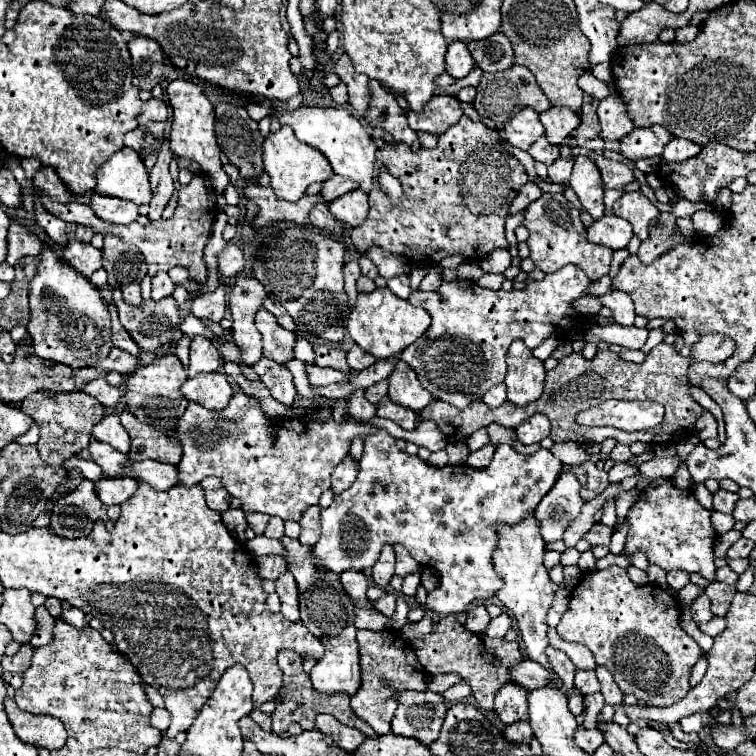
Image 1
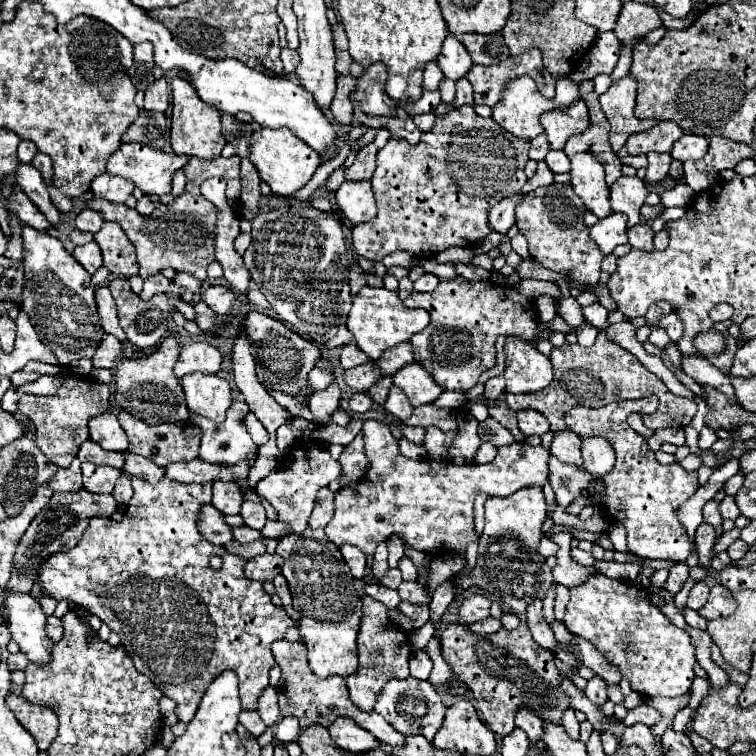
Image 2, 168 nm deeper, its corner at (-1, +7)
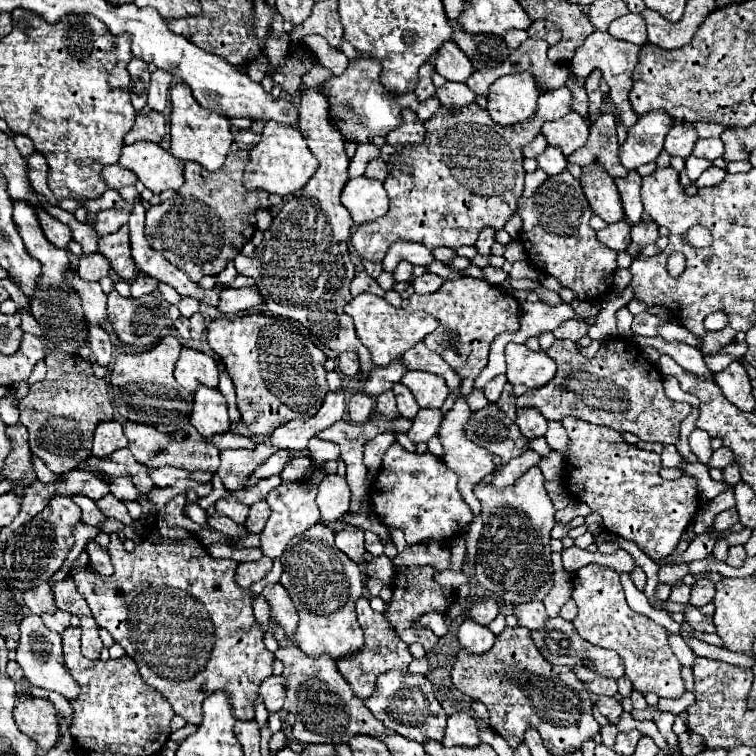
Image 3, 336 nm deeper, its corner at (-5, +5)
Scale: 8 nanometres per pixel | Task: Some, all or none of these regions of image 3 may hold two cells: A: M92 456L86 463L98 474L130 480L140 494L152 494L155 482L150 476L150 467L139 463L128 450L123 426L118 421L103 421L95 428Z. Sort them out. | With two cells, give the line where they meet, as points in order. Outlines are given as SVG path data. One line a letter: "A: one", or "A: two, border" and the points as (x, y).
A: two, border (127, 448), (118, 448), (102, 458), (92, 456)

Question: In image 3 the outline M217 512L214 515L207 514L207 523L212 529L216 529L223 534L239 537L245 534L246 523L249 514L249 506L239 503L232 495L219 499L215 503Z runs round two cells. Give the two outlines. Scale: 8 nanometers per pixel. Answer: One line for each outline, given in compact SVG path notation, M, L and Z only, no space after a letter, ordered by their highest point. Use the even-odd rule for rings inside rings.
M232 495L224 499L219 499L214 506L217 512L229 517L229 519L237 523L237 526L246 523L249 514L249 506L244 503L239 503Z
M216 512L214 515L207 514L206 517L208 525L223 534L239 537L247 532L244 525L237 526L237 523L219 512Z

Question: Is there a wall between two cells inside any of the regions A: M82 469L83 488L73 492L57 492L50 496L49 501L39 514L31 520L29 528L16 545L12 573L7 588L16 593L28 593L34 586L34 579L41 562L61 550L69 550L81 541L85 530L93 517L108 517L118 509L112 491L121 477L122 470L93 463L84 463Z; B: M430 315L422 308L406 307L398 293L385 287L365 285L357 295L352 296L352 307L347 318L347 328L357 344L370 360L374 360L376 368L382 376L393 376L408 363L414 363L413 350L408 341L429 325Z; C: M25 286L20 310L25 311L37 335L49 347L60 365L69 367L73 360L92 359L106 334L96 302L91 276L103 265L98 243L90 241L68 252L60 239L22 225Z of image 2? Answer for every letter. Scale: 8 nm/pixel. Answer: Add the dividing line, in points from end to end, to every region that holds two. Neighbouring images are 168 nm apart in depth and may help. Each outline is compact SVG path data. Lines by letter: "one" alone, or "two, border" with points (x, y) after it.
A: two, border (83, 488), (93, 493), (111, 494)
B: two, border (407, 342), (403, 341), (387, 348), (374, 360)
C: two, border (72, 253), (72, 256), (84, 270), (91, 275)

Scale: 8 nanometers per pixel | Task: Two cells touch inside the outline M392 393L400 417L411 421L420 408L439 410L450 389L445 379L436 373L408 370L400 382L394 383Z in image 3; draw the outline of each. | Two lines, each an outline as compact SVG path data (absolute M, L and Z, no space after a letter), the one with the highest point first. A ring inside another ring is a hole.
M408 370L400 383L413 393L419 408L439 410L450 393L445 379L436 373Z
M394 383L392 387L392 393L395 394L396 405L400 413L400 417L404 419L412 420L419 411L419 404L413 393L403 385L403 383Z

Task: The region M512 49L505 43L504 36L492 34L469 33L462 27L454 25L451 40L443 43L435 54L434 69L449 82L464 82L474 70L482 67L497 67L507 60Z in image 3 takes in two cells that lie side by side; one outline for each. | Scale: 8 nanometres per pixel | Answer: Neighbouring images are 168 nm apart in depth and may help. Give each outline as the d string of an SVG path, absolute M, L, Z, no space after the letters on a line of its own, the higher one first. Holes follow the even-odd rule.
M454 25L451 40L470 59L474 70L482 67L497 67L507 60L512 49L505 43L504 36L469 33Z
M453 40L443 43L437 50L435 58L436 73L449 82L464 82L474 73L470 59L463 54L457 44L453 43Z

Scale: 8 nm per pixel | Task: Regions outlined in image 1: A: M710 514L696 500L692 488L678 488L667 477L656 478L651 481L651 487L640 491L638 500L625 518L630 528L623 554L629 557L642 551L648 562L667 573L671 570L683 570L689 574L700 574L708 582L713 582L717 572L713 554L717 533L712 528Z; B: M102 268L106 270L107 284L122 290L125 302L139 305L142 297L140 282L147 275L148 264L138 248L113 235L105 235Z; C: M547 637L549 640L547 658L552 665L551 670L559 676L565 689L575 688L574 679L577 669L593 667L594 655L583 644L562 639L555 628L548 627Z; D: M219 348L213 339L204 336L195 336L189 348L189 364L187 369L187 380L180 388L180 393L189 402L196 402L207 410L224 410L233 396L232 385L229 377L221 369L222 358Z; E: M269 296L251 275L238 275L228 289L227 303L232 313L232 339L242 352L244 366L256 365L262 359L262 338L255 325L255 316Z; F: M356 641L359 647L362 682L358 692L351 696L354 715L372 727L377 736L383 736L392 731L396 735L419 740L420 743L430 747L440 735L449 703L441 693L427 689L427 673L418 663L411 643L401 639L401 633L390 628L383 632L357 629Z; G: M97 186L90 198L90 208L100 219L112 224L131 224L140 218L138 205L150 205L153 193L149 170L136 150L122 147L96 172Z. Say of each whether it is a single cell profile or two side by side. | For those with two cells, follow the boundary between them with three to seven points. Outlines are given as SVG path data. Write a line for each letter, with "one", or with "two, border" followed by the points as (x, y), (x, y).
A: one
B: one
C: two, border (549, 645), (551, 644), (561, 650), (577, 668)
D: two, border (221, 370), (200, 372), (187, 377)
E: one
F: two, border (427, 689), (402, 690), (395, 697), (397, 705), (390, 720), (391, 730)
G: two, border (95, 191), (107, 195), (116, 195), (137, 205)

